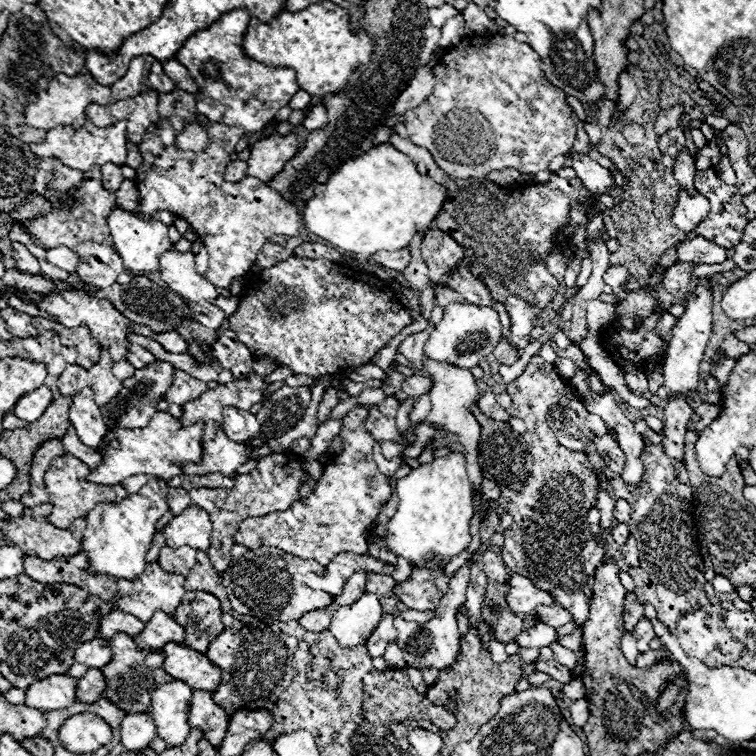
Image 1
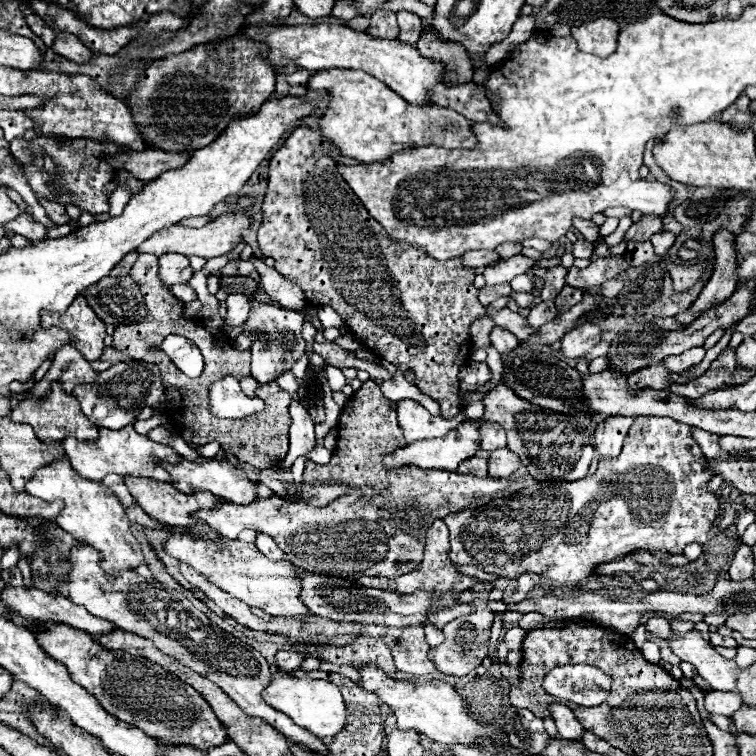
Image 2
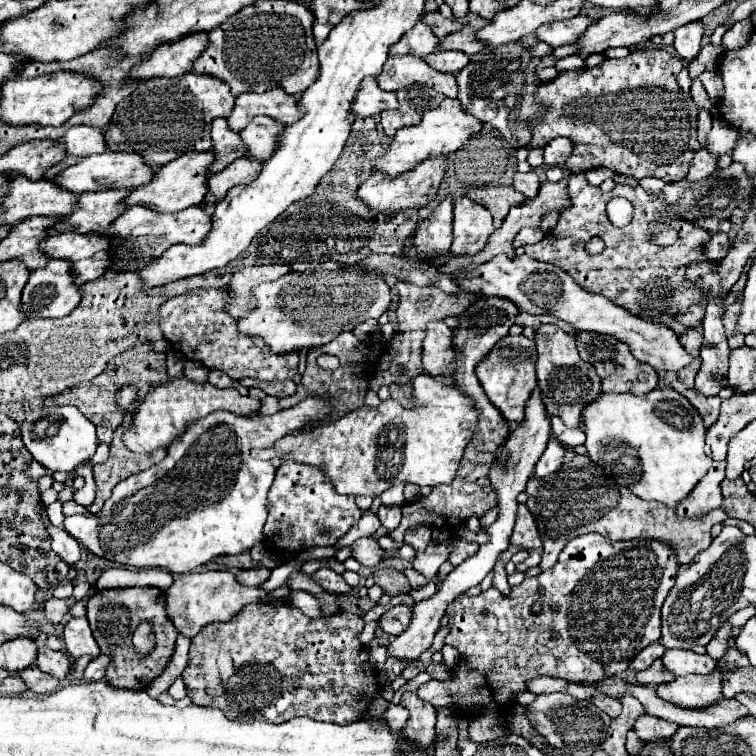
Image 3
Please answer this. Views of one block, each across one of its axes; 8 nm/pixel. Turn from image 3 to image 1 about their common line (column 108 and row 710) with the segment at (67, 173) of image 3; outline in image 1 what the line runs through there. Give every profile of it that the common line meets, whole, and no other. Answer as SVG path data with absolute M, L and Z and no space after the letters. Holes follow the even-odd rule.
M174 680L152 690L152 706L150 714L154 718L158 736L170 746L180 746L188 734L188 710L192 700L192 688L184 686L184 682Z

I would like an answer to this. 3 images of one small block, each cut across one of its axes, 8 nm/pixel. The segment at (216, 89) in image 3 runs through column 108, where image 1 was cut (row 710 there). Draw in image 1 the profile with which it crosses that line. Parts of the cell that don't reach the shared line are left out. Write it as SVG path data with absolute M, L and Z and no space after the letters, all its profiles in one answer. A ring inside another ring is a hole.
M118 634L110 642L110 646L112 646L112 662L108 662L108 666L104 666L102 674L106 678L106 688L110 692L114 692L114 696L118 698L118 702L112 702L112 704L122 708L124 712L150 712L150 690L174 680L162 668L164 654L152 652L152 650L140 650L134 644L132 636L128 636L128 634Z

